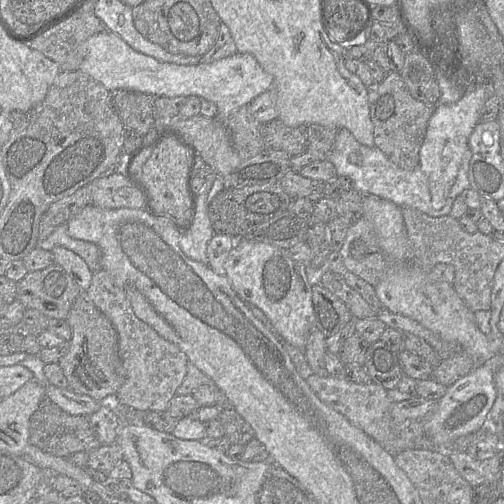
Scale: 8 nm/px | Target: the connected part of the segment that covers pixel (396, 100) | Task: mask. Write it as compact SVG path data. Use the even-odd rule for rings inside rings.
M396 71L386 72L381 82L374 82L367 87L367 92L375 147L401 169L413 170L419 167L419 151L436 104L413 98L399 72Z

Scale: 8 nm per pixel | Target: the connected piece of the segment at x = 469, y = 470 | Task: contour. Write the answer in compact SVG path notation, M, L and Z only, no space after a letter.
M448 451L454 467L472 486L496 483L501 477L502 451L487 459L475 459L466 451Z

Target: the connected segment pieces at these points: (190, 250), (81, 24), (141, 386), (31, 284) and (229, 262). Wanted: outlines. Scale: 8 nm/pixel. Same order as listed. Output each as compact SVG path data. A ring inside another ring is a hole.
M205 184L202 192L198 194L194 223L191 229L180 237L179 246L188 258L208 265L206 248L215 233L207 216L209 202L206 202Z
M81 11L37 37L29 46L54 61L64 72L79 70L83 42L106 30L93 12Z
M99 269L94 272L91 285L84 293L109 319L117 332L119 358L125 371L125 381L116 393L119 402L140 412L166 411L171 399L176 395L176 390L186 376L189 362L187 356L175 344L162 338L153 328L134 314L125 291L116 284L114 278L105 270Z
M58 264L28 272L17 283L17 297L26 309L35 309L48 319L67 320L71 306L82 293L79 285Z
M237 239L224 264L225 276L242 301L260 309L284 341L303 351L311 329L317 328L312 286L305 272L307 264L292 260L286 250Z

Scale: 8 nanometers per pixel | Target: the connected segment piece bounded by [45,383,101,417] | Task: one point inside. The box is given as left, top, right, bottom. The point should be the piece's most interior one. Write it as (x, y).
(70, 402)

